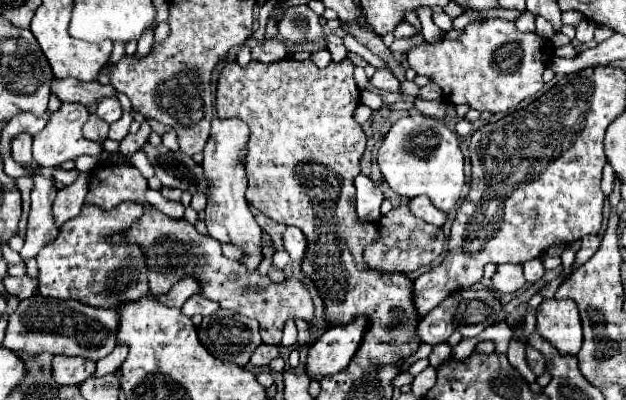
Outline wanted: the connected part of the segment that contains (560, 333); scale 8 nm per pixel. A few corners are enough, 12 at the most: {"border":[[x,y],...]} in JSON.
{"border":[[544,300],[536,332],[562,354],[578,354],[582,322],[574,300]]}

